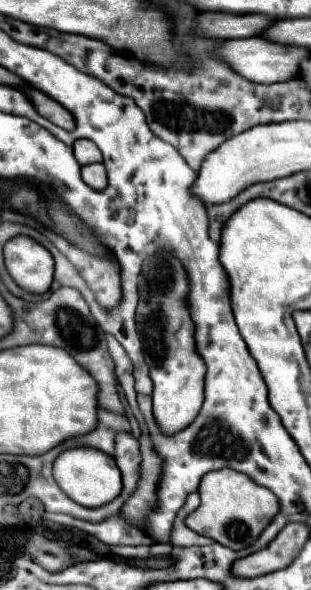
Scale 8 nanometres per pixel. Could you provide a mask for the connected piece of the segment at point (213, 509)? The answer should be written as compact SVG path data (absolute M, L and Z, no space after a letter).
M229 467L207 473L201 479L199 495L201 495L201 505L185 519L185 523L189 525L189 529L207 535L217 543L235 551L253 545L253 541L279 513L279 499L267 487L257 485L249 475Z

